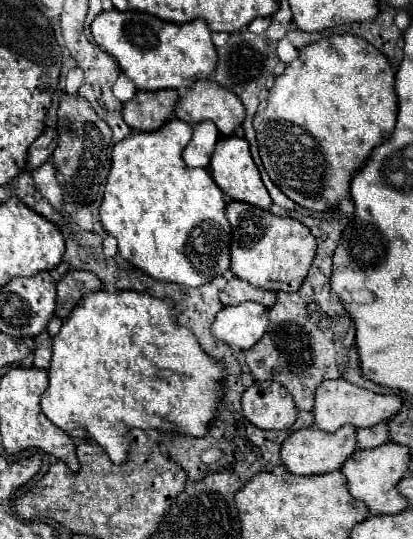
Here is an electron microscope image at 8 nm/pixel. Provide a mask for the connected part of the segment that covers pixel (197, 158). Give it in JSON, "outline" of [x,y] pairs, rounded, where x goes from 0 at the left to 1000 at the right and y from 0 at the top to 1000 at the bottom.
{"outline":[[[506,223],[477,230],[467,237],[467,260],[443,278],[448,304],[462,312],[501,312],[525,260],[530,260],[530,241],[521,237],[521,230],[511,230]]]}

